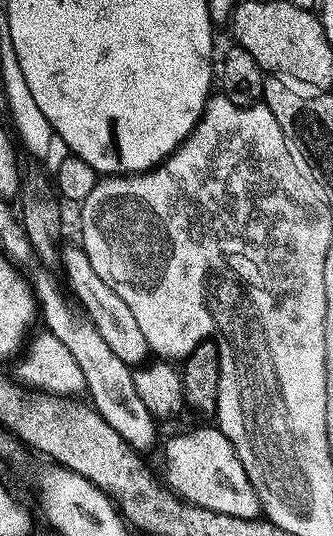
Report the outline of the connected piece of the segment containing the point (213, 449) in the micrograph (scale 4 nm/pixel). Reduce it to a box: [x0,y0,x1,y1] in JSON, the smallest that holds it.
[164,428,264,519]

